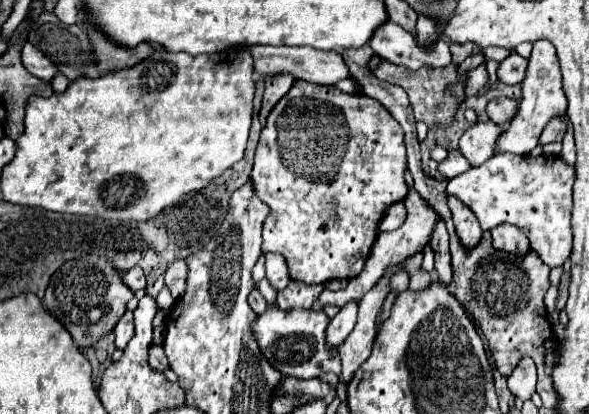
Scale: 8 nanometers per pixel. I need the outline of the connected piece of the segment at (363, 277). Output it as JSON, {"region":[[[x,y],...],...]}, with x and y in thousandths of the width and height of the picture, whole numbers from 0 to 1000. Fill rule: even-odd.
{"region":[[[705,457],[694,461],[694,471],[691,471],[691,481],[688,481],[688,495],[691,495],[691,529],[684,534],[684,543],[681,543],[677,553],[664,558],[664,563],[647,563],[647,568],[640,572],[640,582],[633,587],[633,597],[630,597],[630,616],[623,621],[623,635],[620,635],[616,655],[613,655],[606,669],[593,674],[593,679],[589,679],[589,693],[586,693],[582,703],[559,703],[559,698],[552,698],[548,713],[542,717],[542,737],[555,737],[555,732],[559,732],[559,737],[582,742],[582,737],[589,737],[589,732],[610,732],[610,727],[616,722],[616,713],[620,713],[626,698],[633,698],[633,693],[643,684],[643,674],[647,674],[664,645],[674,645],[674,640],[684,635],[691,621],[698,621],[698,616],[718,606],[722,587],[728,582],[732,548],[735,548],[735,539],[739,539],[742,514],[725,495],[725,486],[722,486]]]}

